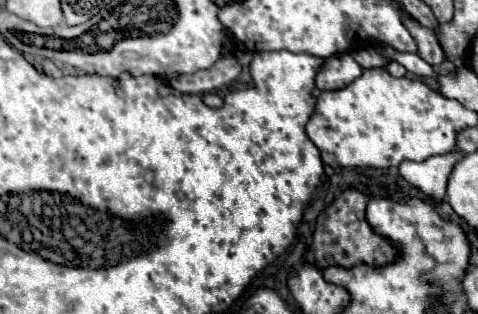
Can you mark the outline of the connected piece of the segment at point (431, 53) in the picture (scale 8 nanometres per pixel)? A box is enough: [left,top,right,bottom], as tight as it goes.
[404,17,444,65]

